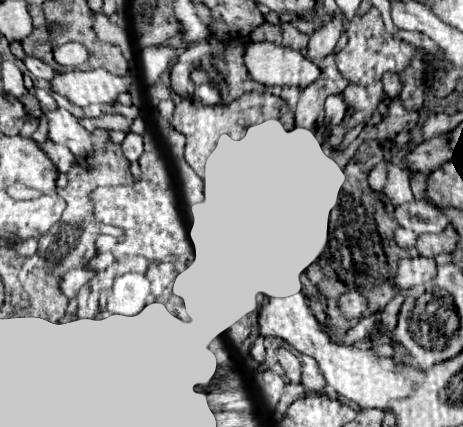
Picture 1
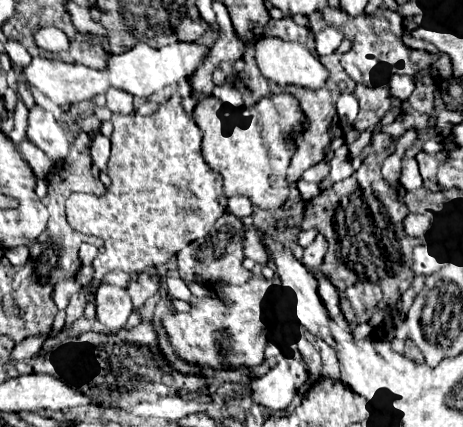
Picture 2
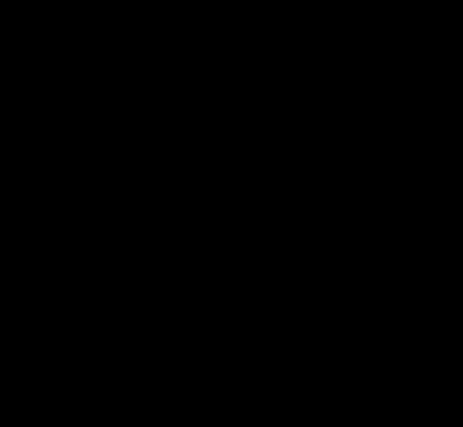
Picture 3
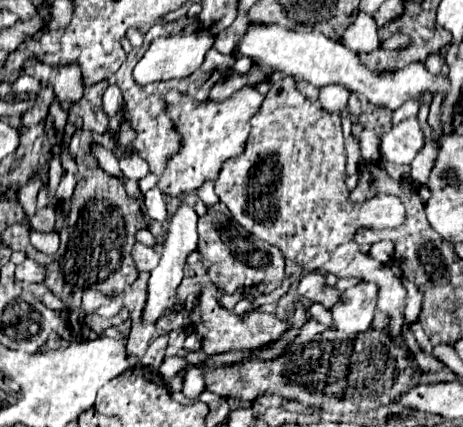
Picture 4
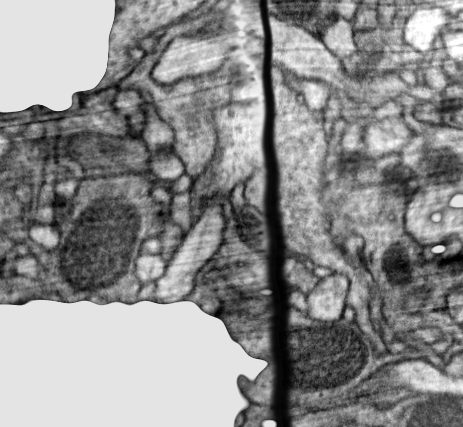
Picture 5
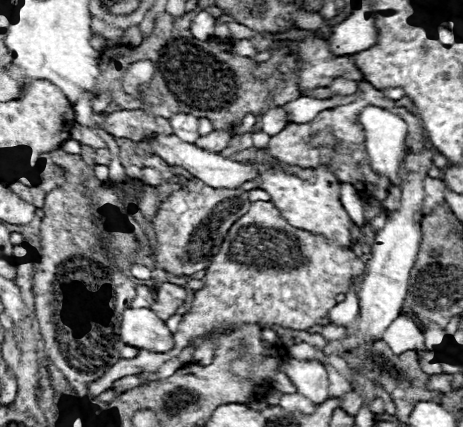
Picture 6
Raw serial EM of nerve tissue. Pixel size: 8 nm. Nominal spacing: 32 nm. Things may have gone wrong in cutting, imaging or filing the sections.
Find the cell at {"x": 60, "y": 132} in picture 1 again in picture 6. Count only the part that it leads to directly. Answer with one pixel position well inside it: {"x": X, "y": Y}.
{"x": 310, "y": 377}

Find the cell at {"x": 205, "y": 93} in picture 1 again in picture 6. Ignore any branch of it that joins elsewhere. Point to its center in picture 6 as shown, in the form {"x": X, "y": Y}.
{"x": 352, "y": 200}

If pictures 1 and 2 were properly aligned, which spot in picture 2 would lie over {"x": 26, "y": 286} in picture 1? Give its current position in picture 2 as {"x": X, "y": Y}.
{"x": 19, "y": 294}

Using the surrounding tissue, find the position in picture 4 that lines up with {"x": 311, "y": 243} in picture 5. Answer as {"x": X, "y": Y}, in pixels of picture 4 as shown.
{"x": 334, "y": 255}

